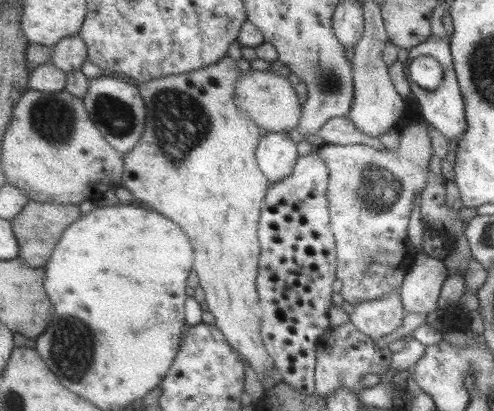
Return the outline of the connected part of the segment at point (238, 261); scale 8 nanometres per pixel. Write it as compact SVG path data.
M224 56L222 59L207 65L206 67L200 67L194 71L188 71L188 73L180 73L178 75L162 76L147 82L139 82L137 85L137 91L141 96L141 99L146 106L146 115L144 117L144 129L140 139L137 139L136 145L123 155L123 174L121 185L125 187L133 196L133 201L142 201L146 205L150 205L154 211L158 209L160 215L168 217L170 221L173 221L184 231L184 235L188 235L188 241L192 245L192 251L194 251L194 257L192 260L192 269L198 273L198 285L205 292L204 303L208 306L208 312L214 316L214 325L223 334L226 344L232 347L236 351L237 355L241 358L241 361L250 366L250 369L256 374L259 381L268 381L270 377L270 387L278 385L281 382L278 371L274 368L272 359L269 358L268 352L264 350L264 345L260 340L260 318L257 308L257 294L255 288L257 263L259 260L259 243L257 240L257 223L258 215L260 215L260 207L264 199L264 195L267 195L267 187L269 181L262 175L257 161L255 158L254 150L258 145L258 140L261 137L258 126L244 111L238 111L236 109L236 103L233 100L234 82L238 74L242 74L237 67L236 61L229 56Z

